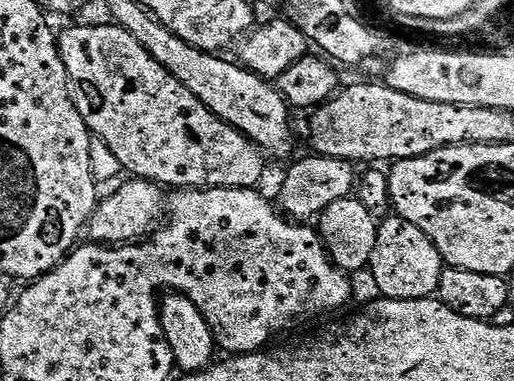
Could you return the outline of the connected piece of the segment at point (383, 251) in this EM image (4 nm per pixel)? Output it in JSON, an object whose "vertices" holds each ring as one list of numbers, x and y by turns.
{"vertices":[[391,214,387,221,379,224,379,237,371,255,369,273,371,272,376,286,379,287,380,297,389,300,425,300,434,297,439,291,444,267,443,256,435,243,420,228,413,226,413,222,401,219,398,214]]}

